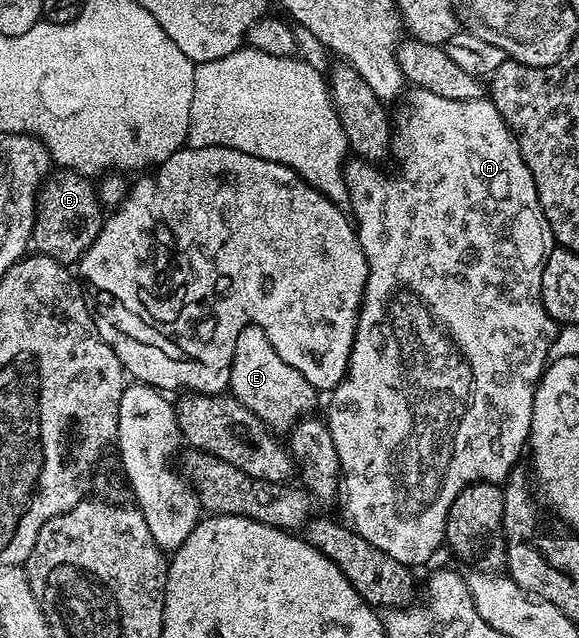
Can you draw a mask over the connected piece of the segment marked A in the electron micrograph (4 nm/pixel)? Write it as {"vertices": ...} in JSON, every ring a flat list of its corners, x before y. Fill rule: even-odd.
{"vertices":[[413,88,411,92,407,94,407,97,409,96,408,106,397,117,395,114,392,127,394,140,390,146,390,153,393,158,396,156,396,165,400,168,396,173,396,177,391,177,390,174,383,173,376,166,379,164,373,163,368,159,352,159,354,161,349,160,344,166,344,178,346,179,346,187,348,188,350,213,354,218,356,237,360,241,362,251,366,255,368,278,366,279,366,287,364,288,364,298,360,304,360,314,358,315,358,323,356,324,354,347,350,351,348,370,342,379,342,383,338,383,336,388,331,390,330,397,332,397,332,402,328,405,326,424,330,431,330,439,334,439,334,447,338,451,338,463,340,464,340,472,342,474,342,498,344,497,344,505,348,508,348,517,352,520,348,520,351,528,362,539,366,539,367,543,372,544,378,551,385,552,391,559,397,560,398,563,409,567,417,567,416,565,426,564,439,551,440,545,442,549,442,546,445,544,444,532,446,531,446,523,448,522,448,512,454,503,454,499,458,499,458,495,465,487,478,483,479,481,488,481,491,485,500,485,507,481,512,470,521,464,520,456,523,453,525,456,526,446,529,444,532,436,534,391,536,390,537,383,540,381,540,377,544,374,546,366,549,364,549,353,551,351,552,341,555,340,558,332,558,323,548,314,540,298,544,260,551,255,554,248,552,228,542,211,542,203,538,203,538,191,534,187,534,175,530,175,530,167,526,167,526,163,522,159,516,138,512,136,512,128,505,123,502,115,498,111,498,107,494,107,494,103,487,96,482,96,478,99,445,99,444,96,434,95,434,91,426,91,425,89]]}

